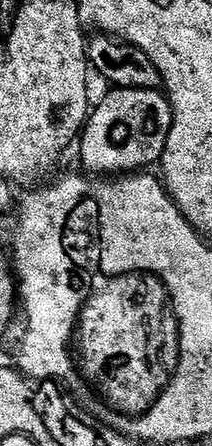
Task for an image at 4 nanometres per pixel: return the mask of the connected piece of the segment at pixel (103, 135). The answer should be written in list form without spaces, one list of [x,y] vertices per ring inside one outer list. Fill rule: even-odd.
[[[121,89],[109,90],[99,103],[94,105],[88,115],[87,124],[79,138],[81,144],[81,160],[86,171],[99,176],[115,176],[119,173],[134,173],[162,159],[167,147],[168,134],[172,128],[171,101],[160,90],[153,89]]]

